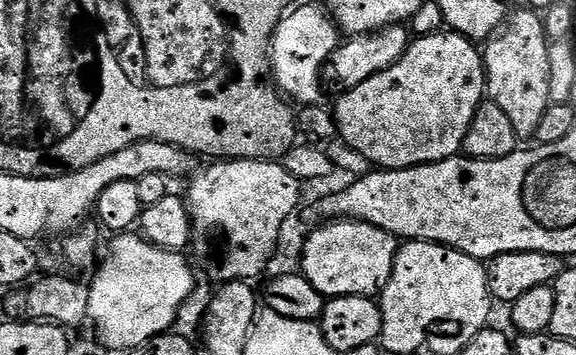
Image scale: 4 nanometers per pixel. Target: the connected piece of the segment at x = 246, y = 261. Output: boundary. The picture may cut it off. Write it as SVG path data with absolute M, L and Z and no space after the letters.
M218 159L210 168L205 168L193 180L193 185L189 188L187 203L189 205L189 219L193 222L193 239L191 241L191 260L198 269L205 271L205 276L209 280L214 280L217 286L231 283L233 280L253 282L257 275L269 264L269 259L273 256L273 251L277 248L277 239L281 236L281 227L285 224L285 219L297 208L297 203L301 200L302 181L296 180L287 169L284 163L271 160L222 160Z

